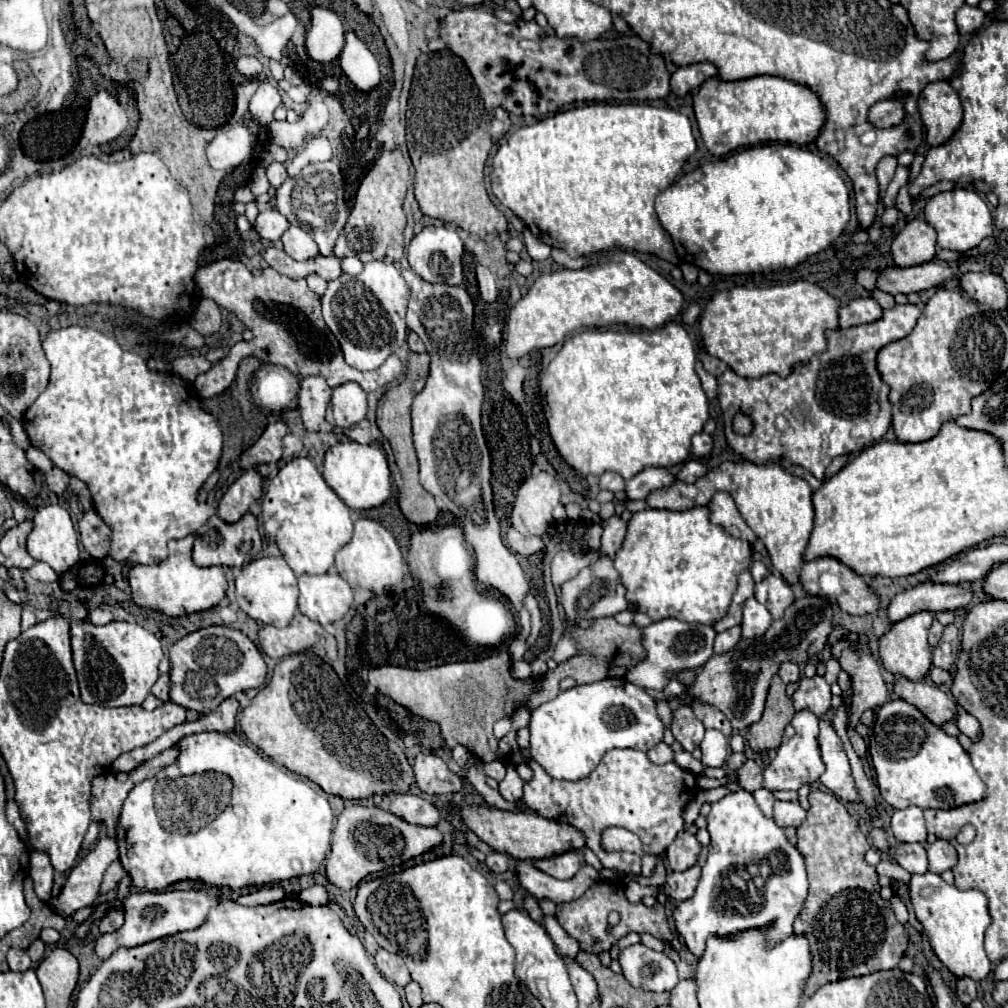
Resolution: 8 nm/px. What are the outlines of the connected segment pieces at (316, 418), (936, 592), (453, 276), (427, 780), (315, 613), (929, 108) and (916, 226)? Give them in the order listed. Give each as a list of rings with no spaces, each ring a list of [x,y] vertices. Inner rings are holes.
[[[306,376],[300,382],[298,408],[300,408],[306,430],[316,432],[320,428],[320,424],[324,422],[324,414],[330,404],[330,398],[332,398],[332,388],[324,378]]]
[[[924,582],[896,594],[888,604],[888,620],[896,624],[916,612],[942,612],[958,610],[972,600],[972,592],[962,586]]]
[[[426,226],[420,234],[416,234],[408,248],[408,262],[412,270],[416,270],[426,282],[432,284],[462,284],[462,254],[464,246],[456,230],[450,226]]]
[[[418,754],[414,760],[416,786],[430,796],[454,794],[464,788],[464,778],[452,772],[446,762],[436,754]]]
[[[326,572],[320,576],[302,574],[298,578],[298,588],[298,608],[310,620],[336,622],[344,618],[352,604],[352,588],[336,572]],[[304,598],[308,598],[308,606],[304,606]]]
[[[946,80],[928,84],[918,98],[918,106],[926,126],[926,140],[932,146],[946,144],[962,124],[960,98]]]
[[[910,220],[892,242],[892,258],[900,268],[930,262],[936,252],[936,230],[922,220]]]

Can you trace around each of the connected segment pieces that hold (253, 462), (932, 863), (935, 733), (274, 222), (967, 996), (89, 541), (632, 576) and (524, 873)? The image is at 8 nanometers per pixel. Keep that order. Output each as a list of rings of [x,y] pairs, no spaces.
[[[282,420],[268,424],[268,428],[260,436],[260,440],[242,454],[240,466],[254,468],[258,464],[278,462],[282,458],[282,438],[286,432],[288,432],[288,426]]]
[[[936,840],[926,846],[928,852],[928,870],[934,874],[942,874],[956,864],[956,850],[946,840]]]
[[[900,698],[886,702],[878,710],[868,752],[876,770],[880,796],[892,808],[906,808],[912,804],[920,808],[954,808],[984,798],[984,782],[958,740],[934,726],[918,708]]]
[[[266,208],[256,216],[254,230],[260,234],[260,238],[276,242],[282,238],[282,234],[288,230],[288,226],[290,226],[290,222],[276,208]]]
[[[968,977],[958,978],[956,984],[956,995],[959,1001],[967,1007],[977,998],[976,982]]]
[[[94,510],[84,512],[82,520],[78,522],[78,532],[80,532],[80,542],[84,544],[86,552],[92,558],[102,560],[108,554],[112,528]]]
[[[706,506],[684,512],[648,508],[632,514],[624,544],[614,558],[614,566],[626,588],[626,600],[634,604],[638,612],[648,614],[652,620],[664,620],[672,616],[684,622],[700,624],[714,624],[726,614],[738,586],[738,574],[746,570],[750,562],[752,562],[750,544],[730,536],[722,526],[710,524]]]
[[[526,860],[516,862],[516,872],[518,872],[520,884],[532,896],[536,896],[538,900],[548,898],[552,902],[572,902],[572,900],[580,898],[588,890],[588,886],[592,886],[592,882],[596,882],[600,876],[600,872],[594,866],[584,864],[574,878],[560,882],[560,880],[544,874],[542,870],[534,868]]]

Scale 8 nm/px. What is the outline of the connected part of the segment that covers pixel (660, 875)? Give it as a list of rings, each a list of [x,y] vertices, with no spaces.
[[[662,855],[658,856],[658,862],[652,876],[643,879],[642,875],[630,874],[630,879],[637,881],[642,886],[660,886],[666,881],[666,867]]]

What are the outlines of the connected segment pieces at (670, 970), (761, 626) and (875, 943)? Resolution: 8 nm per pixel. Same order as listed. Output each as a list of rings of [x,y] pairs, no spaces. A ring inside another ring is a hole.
[[[634,944],[620,952],[620,966],[624,978],[650,992],[670,992],[678,984],[676,964],[664,956],[664,952],[654,952],[644,944]]]
[[[751,597],[744,602],[744,618],[742,618],[742,638],[756,638],[768,630],[772,624],[772,616],[768,610]]]
[[[816,790],[808,800],[810,810],[798,826],[796,848],[806,858],[810,892],[804,910],[794,922],[794,932],[808,938],[814,970],[828,982],[846,978],[848,972],[850,976],[864,976],[896,968],[908,948],[908,934],[896,920],[892,904],[880,896],[876,868],[864,860],[870,844],[860,832],[858,820],[834,794]],[[830,960],[836,960],[836,966]],[[840,960],[850,960],[850,966]]]

